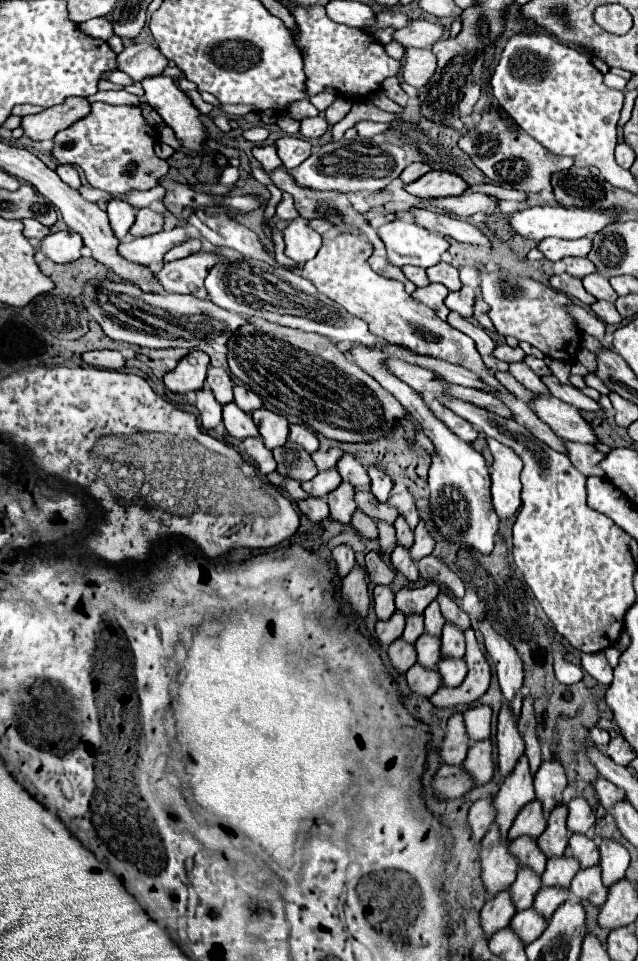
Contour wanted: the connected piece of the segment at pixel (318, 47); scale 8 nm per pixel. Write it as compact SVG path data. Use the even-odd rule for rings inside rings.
M323 6L311 8L295 8L291 14L299 26L299 38L295 44L303 48L305 54L305 74L307 74L307 94L319 94L321 90L335 88L341 96L355 100L367 98L371 92L379 90L379 84L387 76L395 76L401 68L401 62L389 58L383 52L383 46L375 42L375 38L363 30L349 28L343 24L335 24L323 12Z

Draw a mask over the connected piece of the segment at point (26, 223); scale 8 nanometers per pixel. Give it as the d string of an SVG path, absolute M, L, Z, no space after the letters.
M25 218L25 220L21 220L21 222L23 222L23 236L25 236L25 238L37 238L37 240L41 240L43 236L49 234L49 228L43 226L43 224L39 224L37 220Z

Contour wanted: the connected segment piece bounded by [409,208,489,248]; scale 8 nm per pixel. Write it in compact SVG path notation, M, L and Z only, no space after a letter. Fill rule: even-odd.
M411 208L409 216L413 218L415 224L419 224L431 232L451 236L459 242L469 242L469 244L475 244L481 248L489 248L487 236L483 236L473 224L469 224L465 220L459 220L459 218L453 218L447 214L437 214L437 212L431 212L425 208Z

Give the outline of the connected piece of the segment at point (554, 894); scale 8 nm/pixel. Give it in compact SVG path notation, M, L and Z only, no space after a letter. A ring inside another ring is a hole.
M541 888L535 894L533 900L533 910L539 912L545 920L549 920L553 916L553 912L567 900L569 890L559 890L559 888Z

